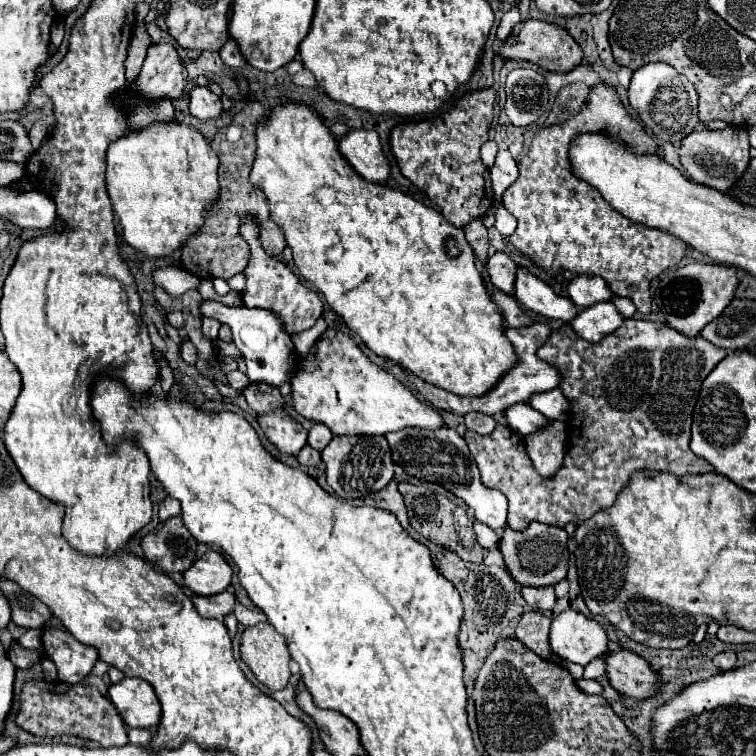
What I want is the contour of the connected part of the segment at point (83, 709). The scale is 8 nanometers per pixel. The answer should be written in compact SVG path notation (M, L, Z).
M34 681L26 683L20 695L20 711L16 723L38 737L56 737L56 735L78 735L92 741L98 741L102 747L122 747L128 743L124 721L120 719L114 705L98 693L94 687L66 685L66 683L48 683Z

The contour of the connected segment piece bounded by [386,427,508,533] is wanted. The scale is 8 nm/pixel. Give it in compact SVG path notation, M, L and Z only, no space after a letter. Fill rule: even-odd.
M442 427L438 431L426 431L426 429L400 429L394 433L386 435L390 449L392 449L392 459L398 463L408 475L426 479L426 481L436 481L448 491L452 491L456 497L464 499L470 509L474 509L476 521L492 527L492 531L502 533L508 525L508 501L506 497L496 491L496 489L486 489L480 481L480 471L476 467L476 461L472 459L466 441L456 433L456 429ZM414 459L414 465L404 465L400 461Z

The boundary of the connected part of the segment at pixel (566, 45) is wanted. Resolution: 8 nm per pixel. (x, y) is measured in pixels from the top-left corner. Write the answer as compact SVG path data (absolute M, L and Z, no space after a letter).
M536 19L520 21L514 27L512 35L508 37L508 41L502 45L500 55L508 57L508 59L526 59L526 61L532 61L532 63L536 63L542 69L552 71L552 73L570 73L576 67L580 67L580 63L584 59L582 47L574 41L574 37L566 29L562 29L562 27L554 25L554 23L536 21Z

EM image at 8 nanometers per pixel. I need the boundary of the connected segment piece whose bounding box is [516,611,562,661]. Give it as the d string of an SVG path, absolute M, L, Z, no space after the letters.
M528 611L522 615L518 627L516 627L516 639L522 641L528 649L532 649L536 655L544 659L556 657L556 661L562 661L556 653L552 653L552 647L548 647L548 631L550 631L552 619L546 617L540 611Z

